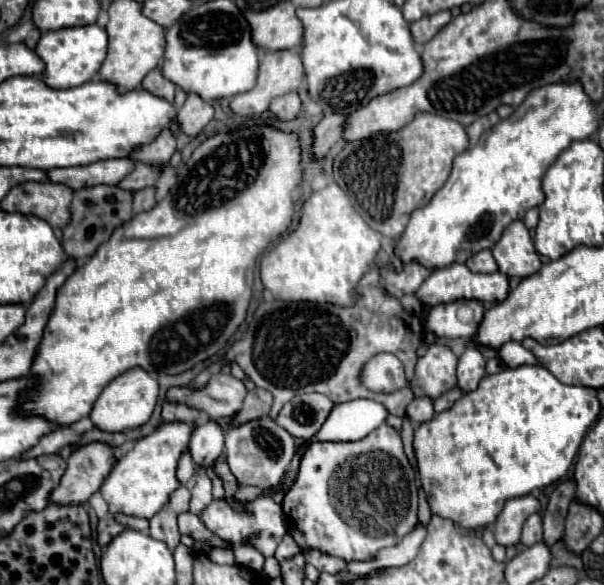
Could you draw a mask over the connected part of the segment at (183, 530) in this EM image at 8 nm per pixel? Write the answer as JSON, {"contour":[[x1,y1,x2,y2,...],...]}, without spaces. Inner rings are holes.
{"contour":[[181,513,177,517,177,523,181,535,191,535,193,539,205,541,205,543,209,543,213,547,229,547,227,541,223,541,217,535,209,533,209,529,205,529,203,521,193,513]]}

